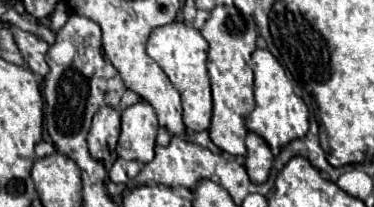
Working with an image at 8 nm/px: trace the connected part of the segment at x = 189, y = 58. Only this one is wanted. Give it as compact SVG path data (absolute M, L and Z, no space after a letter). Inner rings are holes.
M170 22L166 26L158 26L148 40L148 54L158 62L158 66L166 72L174 88L182 96L184 108L184 124L192 132L208 130L212 118L212 96L210 96L210 76L206 70L206 56L208 56L208 42L190 24L184 22Z

